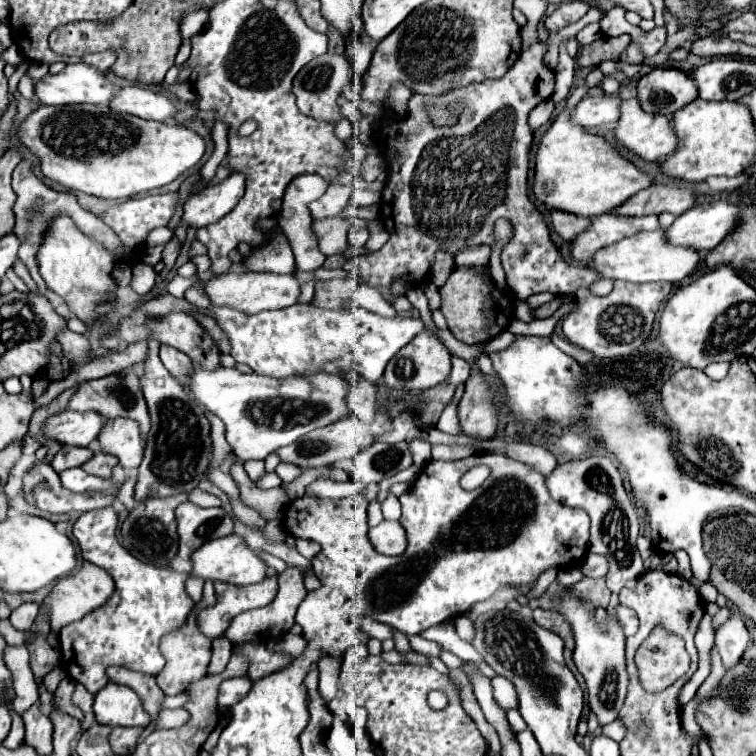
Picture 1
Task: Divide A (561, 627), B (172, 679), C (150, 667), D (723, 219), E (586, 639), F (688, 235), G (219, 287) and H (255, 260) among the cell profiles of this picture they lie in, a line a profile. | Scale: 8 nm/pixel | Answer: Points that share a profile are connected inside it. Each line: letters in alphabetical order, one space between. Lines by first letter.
A
B
C
D F
E
G
H

